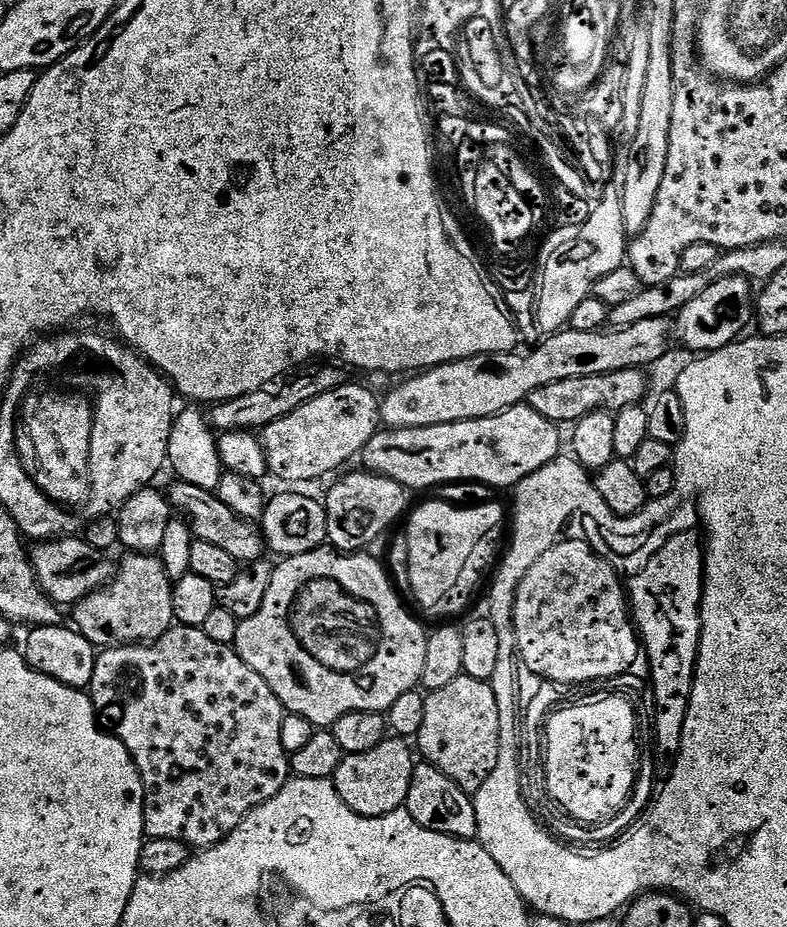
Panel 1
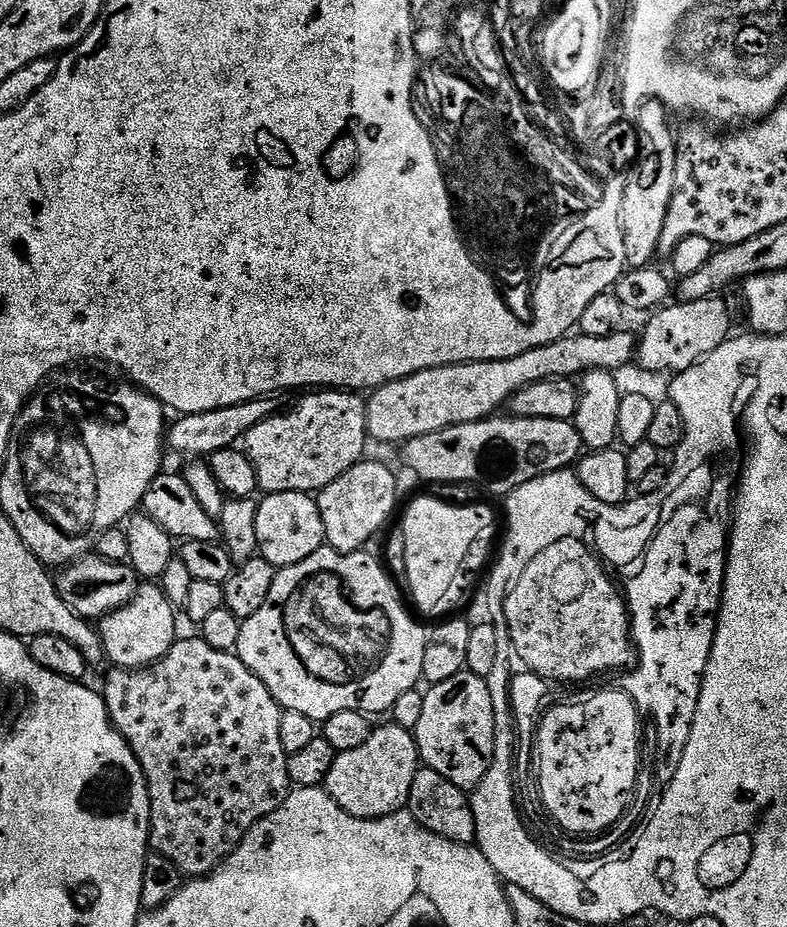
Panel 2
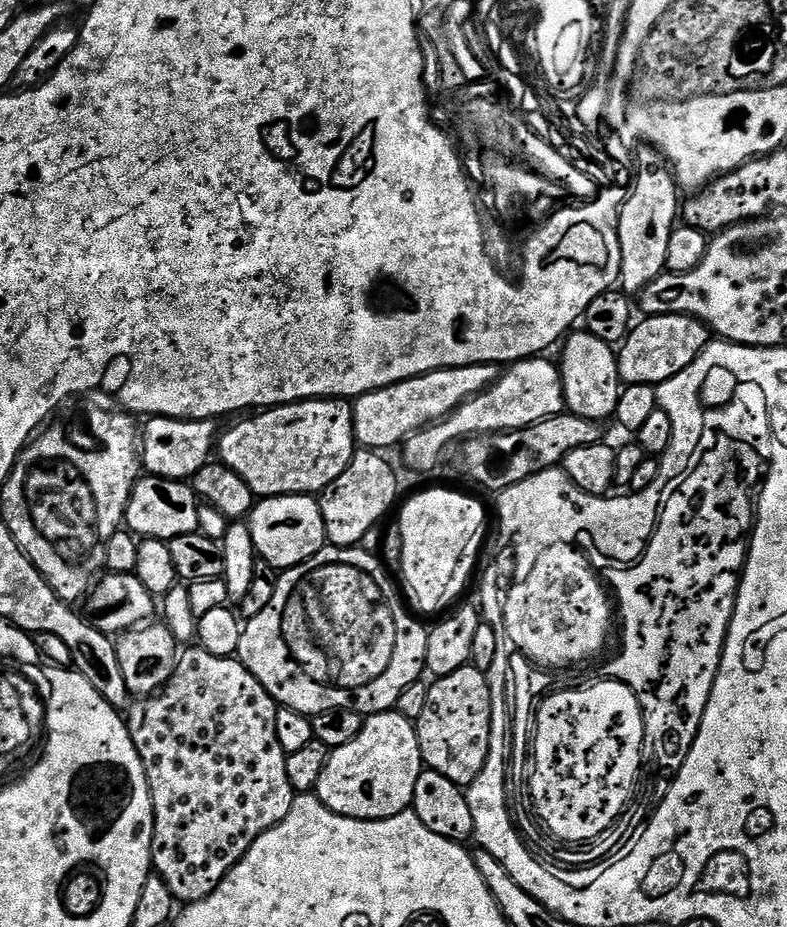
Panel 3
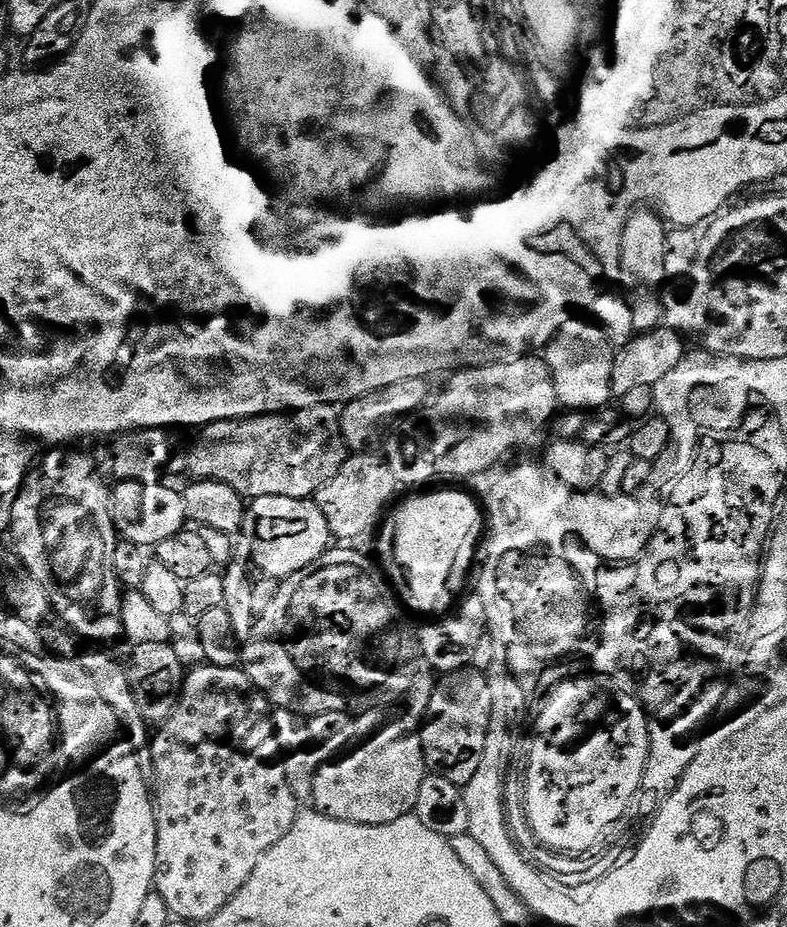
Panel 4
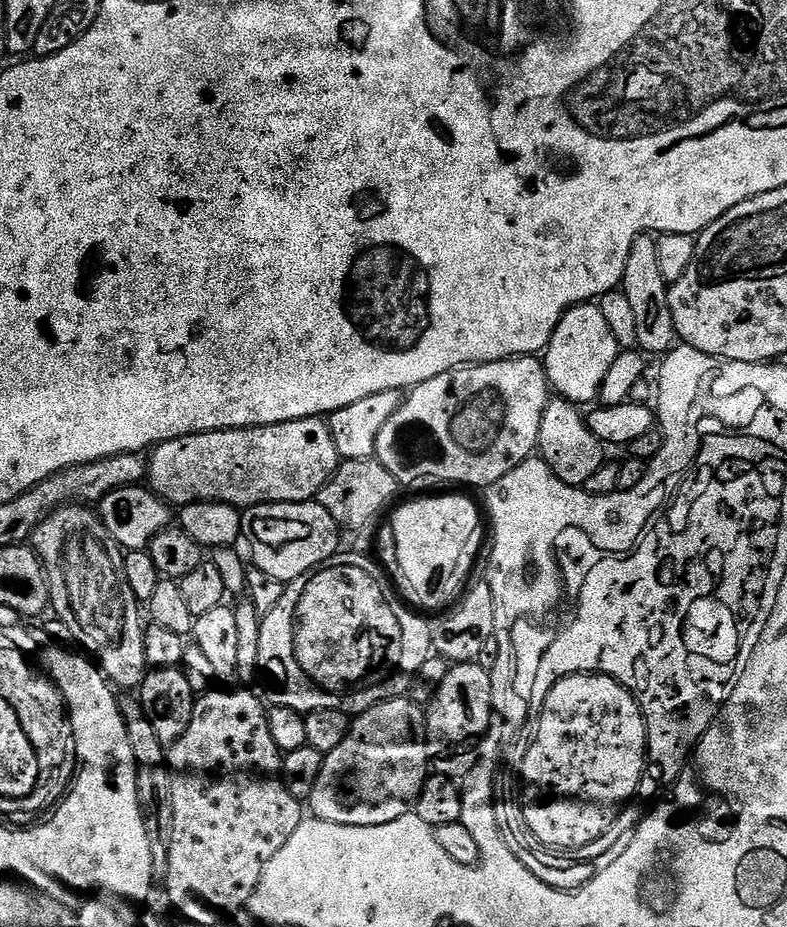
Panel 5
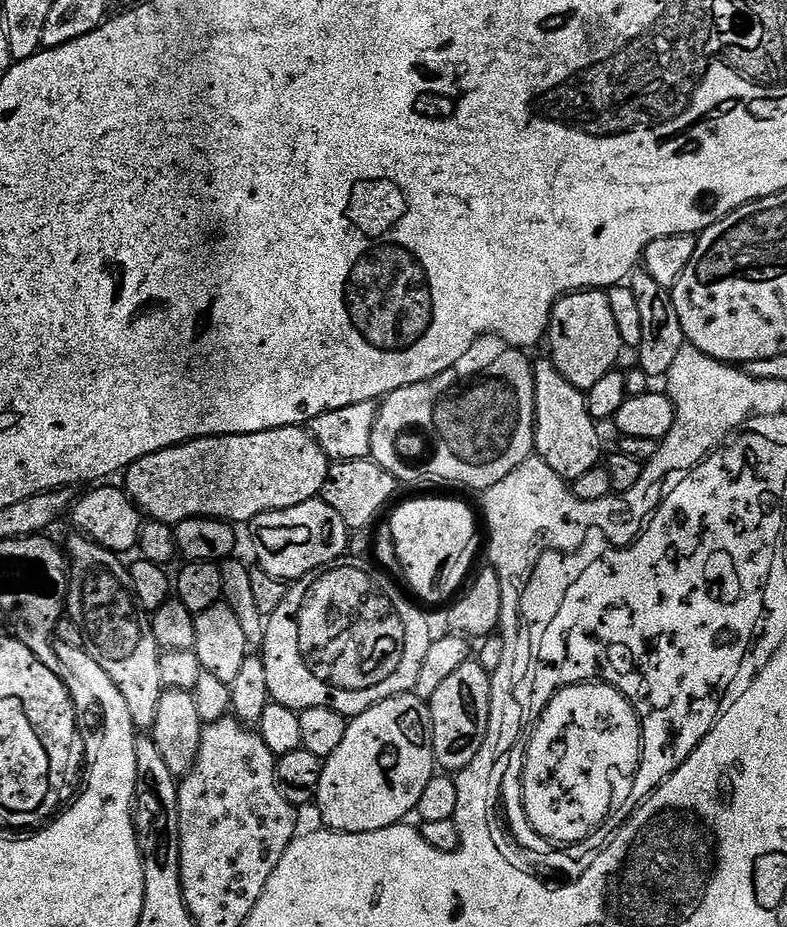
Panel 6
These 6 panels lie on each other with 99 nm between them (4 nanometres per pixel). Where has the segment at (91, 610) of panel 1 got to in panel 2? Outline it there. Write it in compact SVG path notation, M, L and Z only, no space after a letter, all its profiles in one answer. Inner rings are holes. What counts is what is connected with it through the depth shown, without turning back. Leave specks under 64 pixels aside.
M141 583L129 604L99 621L98 631L107 663L117 668L147 668L161 660L178 639L176 612L159 583Z

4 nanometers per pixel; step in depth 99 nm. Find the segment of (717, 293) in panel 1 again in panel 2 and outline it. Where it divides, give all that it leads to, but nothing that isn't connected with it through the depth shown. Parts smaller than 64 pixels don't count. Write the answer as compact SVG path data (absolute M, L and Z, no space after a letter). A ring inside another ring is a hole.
M719 295L708 296L698 302L675 302L653 311L647 317L644 333L639 333L635 363L648 372L679 374L693 368L697 360L703 360L728 339L732 328L732 316L728 304Z

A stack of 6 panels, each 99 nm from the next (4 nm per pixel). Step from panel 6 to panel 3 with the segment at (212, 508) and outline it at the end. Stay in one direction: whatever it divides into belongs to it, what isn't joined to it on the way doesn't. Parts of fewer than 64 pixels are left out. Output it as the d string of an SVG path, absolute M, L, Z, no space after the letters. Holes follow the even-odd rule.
M344 398L299 400L296 404L281 404L278 408L260 410L237 420L240 421L225 436L223 433L219 437L218 460L234 470L234 474L238 474L238 478L250 486L257 498L319 494L336 481L346 466L350 466L352 457L358 451L352 404Z

